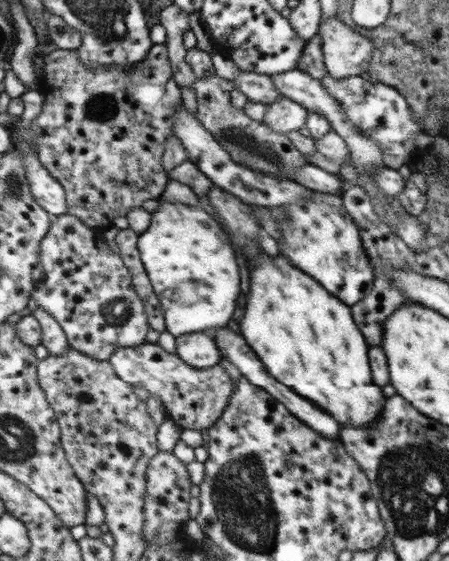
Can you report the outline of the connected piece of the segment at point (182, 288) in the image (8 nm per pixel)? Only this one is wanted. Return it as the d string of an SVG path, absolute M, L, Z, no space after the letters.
M164 196L160 201L161 207L153 215L153 225L140 234L140 249L150 278L163 302L168 331L178 339L191 332L212 332L213 329L227 327L237 311L243 283L233 243L229 241L215 216L202 206L167 201Z

